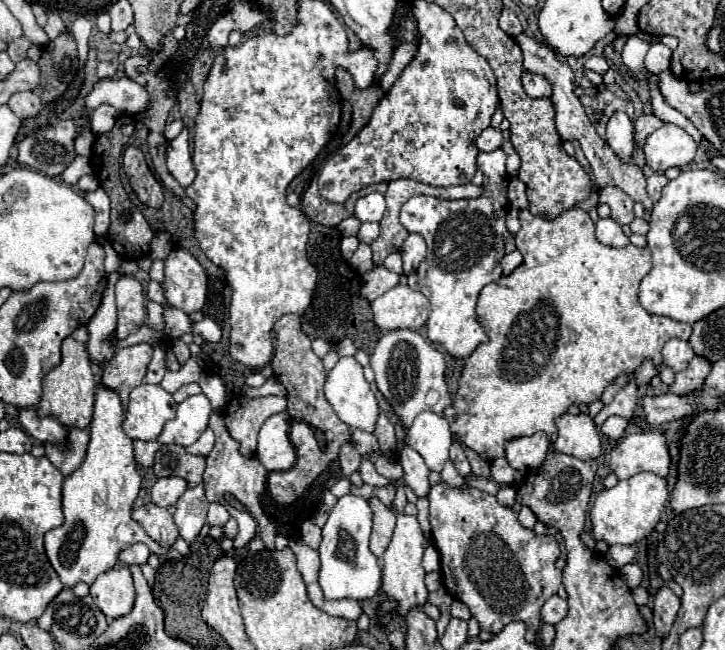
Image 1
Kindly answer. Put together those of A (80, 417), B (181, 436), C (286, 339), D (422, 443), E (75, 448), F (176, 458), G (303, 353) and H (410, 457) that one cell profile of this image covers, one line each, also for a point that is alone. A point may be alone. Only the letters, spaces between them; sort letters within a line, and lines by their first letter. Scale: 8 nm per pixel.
A
B
C G
D
E
F
H

